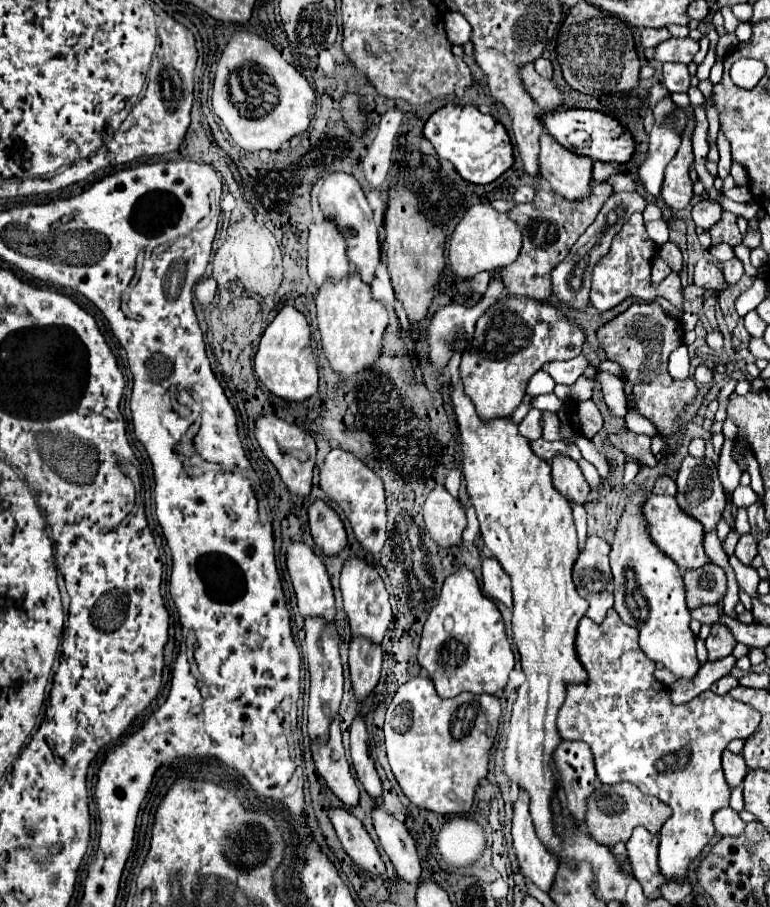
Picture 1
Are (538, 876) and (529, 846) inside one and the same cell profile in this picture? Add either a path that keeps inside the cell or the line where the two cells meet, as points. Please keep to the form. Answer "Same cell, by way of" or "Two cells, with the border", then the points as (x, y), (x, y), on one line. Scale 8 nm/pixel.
Same cell, by way of (533, 862)

